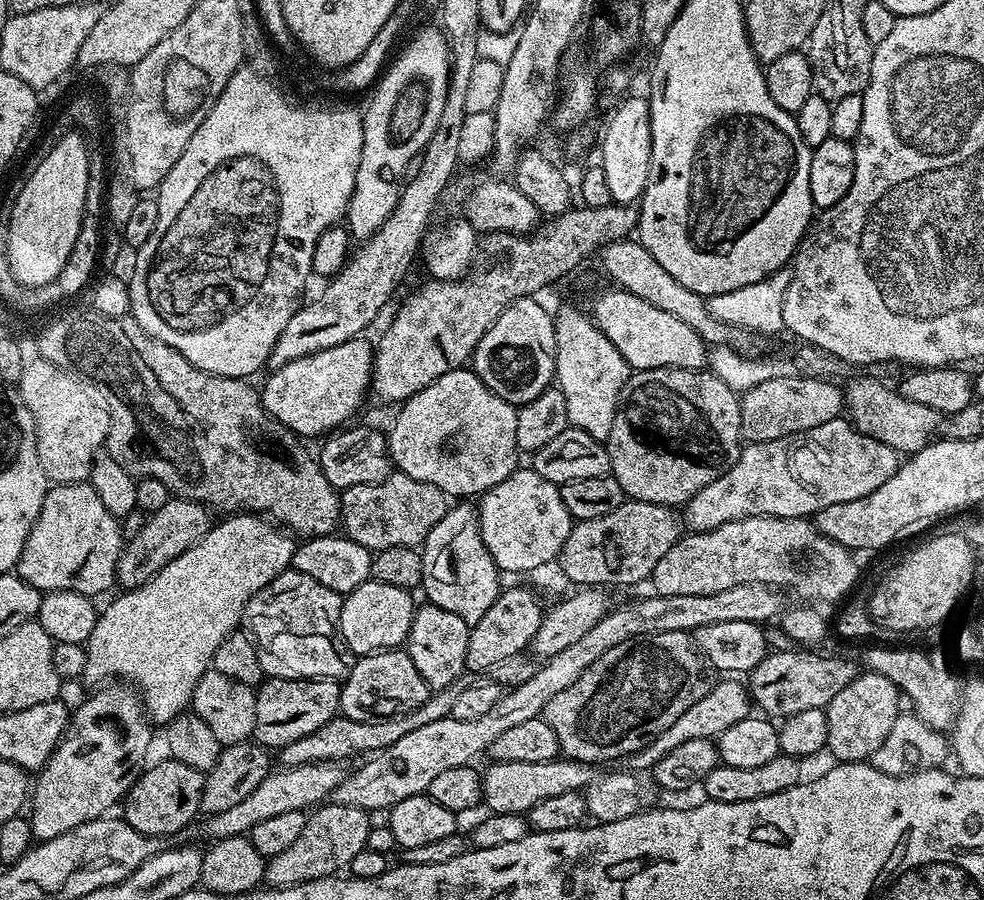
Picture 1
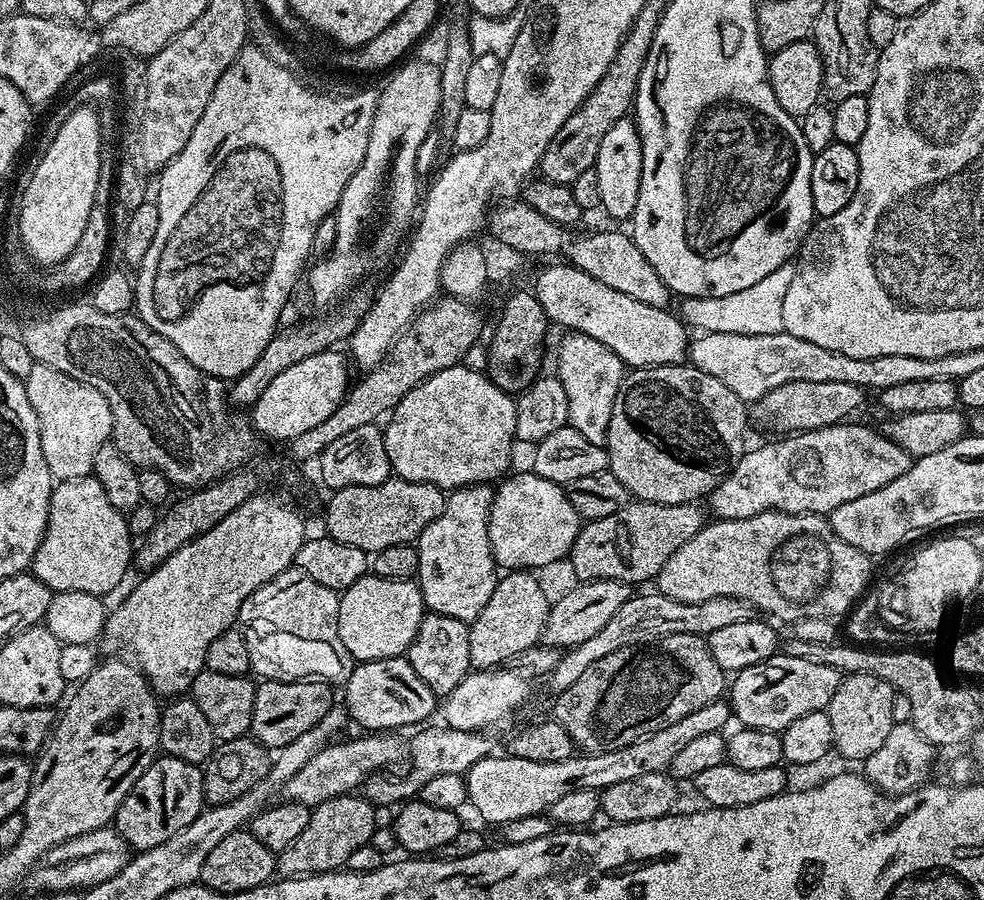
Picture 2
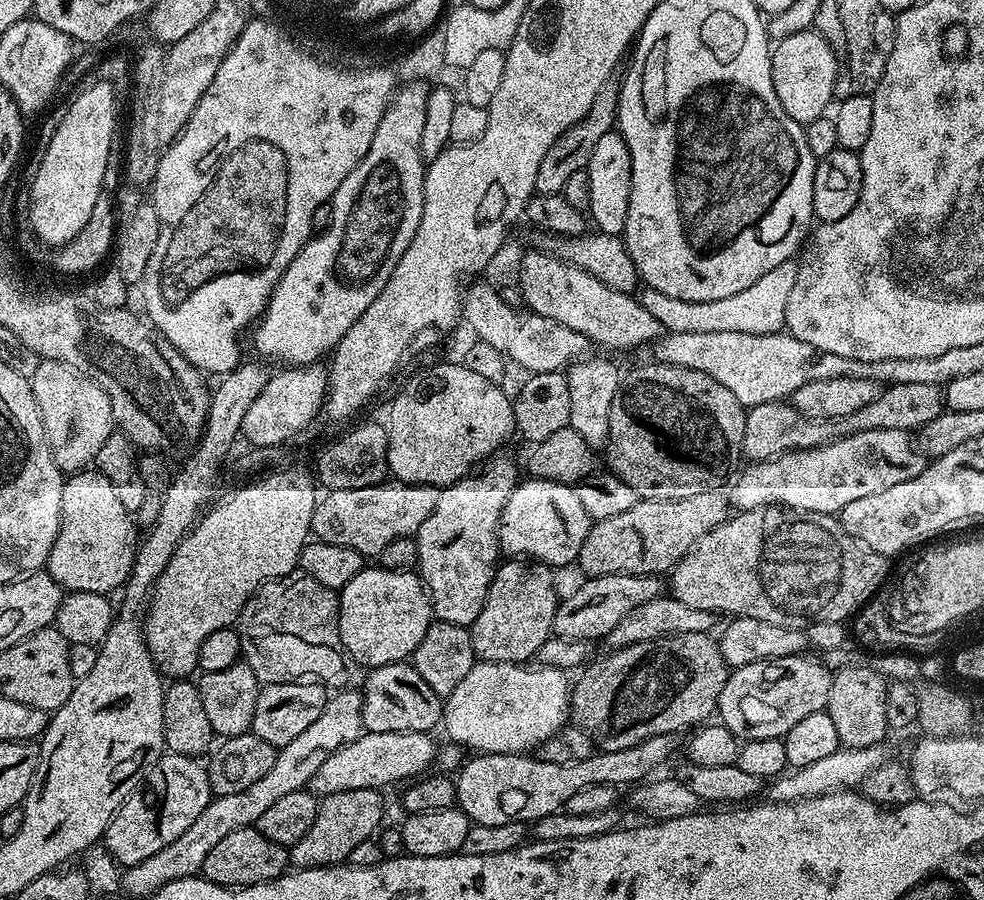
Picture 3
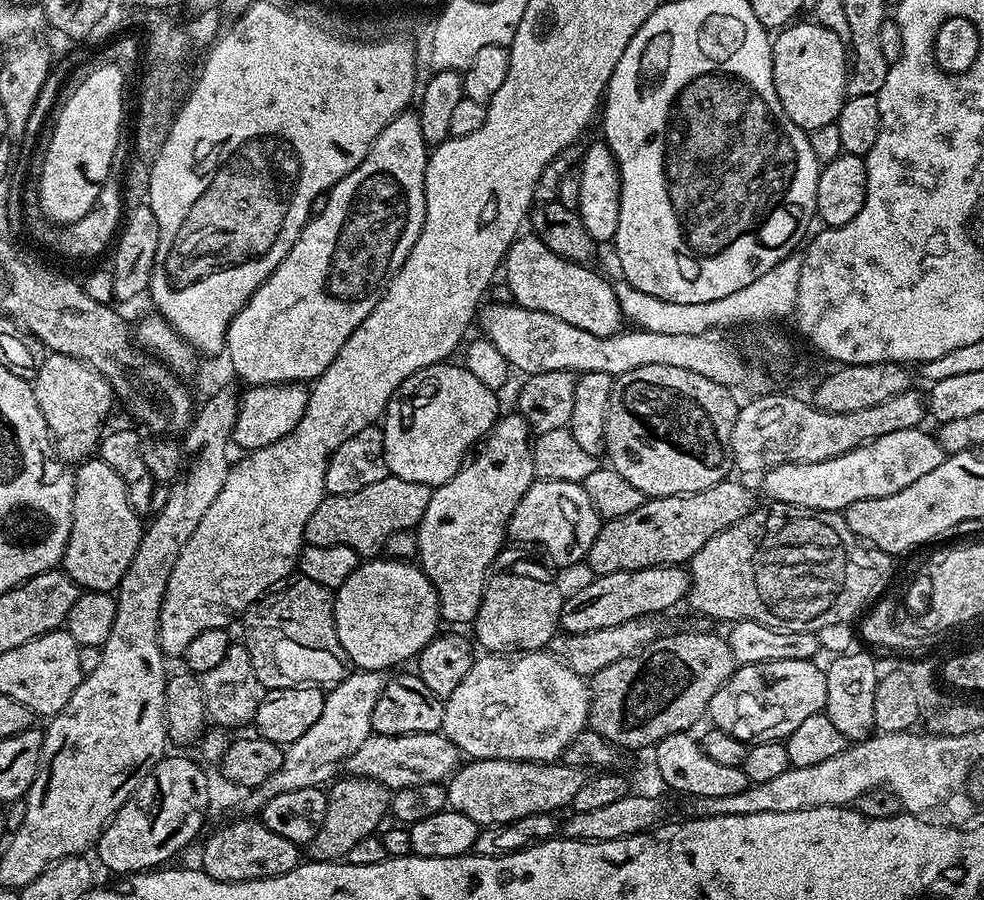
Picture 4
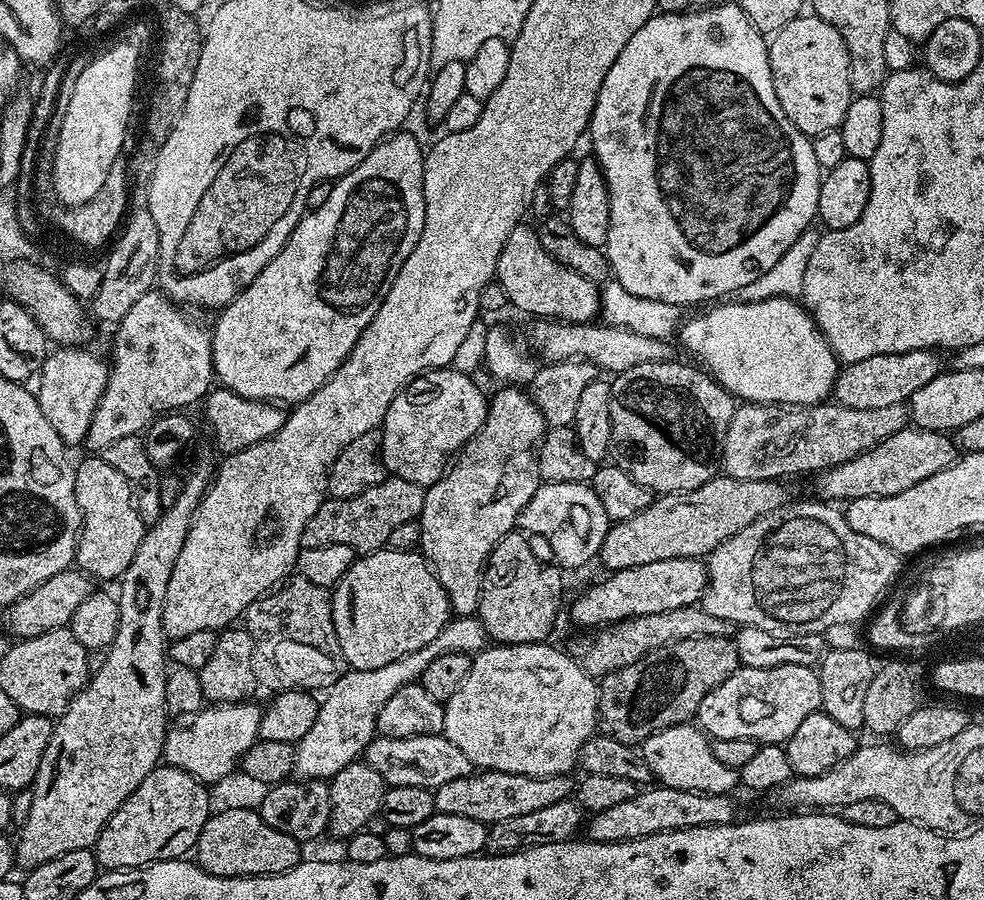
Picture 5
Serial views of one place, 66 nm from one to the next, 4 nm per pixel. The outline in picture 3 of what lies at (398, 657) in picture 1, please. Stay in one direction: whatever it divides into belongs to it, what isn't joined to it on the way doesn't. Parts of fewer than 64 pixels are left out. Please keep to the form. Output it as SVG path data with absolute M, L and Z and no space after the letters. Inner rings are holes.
M411 663L387 664L371 669L362 687L362 722L364 732L426 732L441 723L444 700L430 686Z

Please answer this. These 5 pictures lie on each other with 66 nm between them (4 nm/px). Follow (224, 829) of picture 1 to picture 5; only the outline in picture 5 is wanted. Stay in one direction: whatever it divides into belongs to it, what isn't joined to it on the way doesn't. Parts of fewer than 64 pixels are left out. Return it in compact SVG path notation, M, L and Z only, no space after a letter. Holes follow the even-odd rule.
M442 734L410 738L377 735L365 748L363 759L382 774L388 786L422 786L435 790L446 782L454 782L454 778L471 776L474 771L470 758Z

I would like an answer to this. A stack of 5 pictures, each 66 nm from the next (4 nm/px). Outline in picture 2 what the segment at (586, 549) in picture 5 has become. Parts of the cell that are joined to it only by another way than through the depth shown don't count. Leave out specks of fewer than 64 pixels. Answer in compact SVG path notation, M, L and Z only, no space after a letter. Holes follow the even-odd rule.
M531 470L511 476L501 479L498 484L500 489L497 487L492 494L490 518L488 519L492 557L496 559L497 565L504 570L548 568L551 564L558 563L563 556L565 559L571 553L582 527L580 515L574 510L574 506L570 506L568 493L561 485L550 482Z

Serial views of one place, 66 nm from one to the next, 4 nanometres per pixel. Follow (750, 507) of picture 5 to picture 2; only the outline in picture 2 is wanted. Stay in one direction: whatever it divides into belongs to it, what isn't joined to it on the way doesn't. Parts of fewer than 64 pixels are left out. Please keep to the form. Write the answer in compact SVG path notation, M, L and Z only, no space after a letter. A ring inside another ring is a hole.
M629 502L625 508L610 514L607 518L587 521L581 527L578 538L574 542L570 553L572 572L580 582L589 580L620 580L623 584L635 586L655 581L656 575L666 566L666 558L682 546L682 542L690 542L694 534L704 527L705 509L699 503L691 504L646 504L643 502Z

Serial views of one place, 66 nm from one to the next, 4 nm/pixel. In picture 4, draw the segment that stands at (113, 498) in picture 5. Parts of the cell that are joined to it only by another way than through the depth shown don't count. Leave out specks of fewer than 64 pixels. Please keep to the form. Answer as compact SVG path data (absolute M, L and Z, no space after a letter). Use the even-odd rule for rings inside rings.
M89 458L75 469L74 475L74 510L62 571L82 590L112 594L120 587L122 574L130 570L130 562L134 562L142 520L130 506L130 498L126 498L122 478L106 462Z

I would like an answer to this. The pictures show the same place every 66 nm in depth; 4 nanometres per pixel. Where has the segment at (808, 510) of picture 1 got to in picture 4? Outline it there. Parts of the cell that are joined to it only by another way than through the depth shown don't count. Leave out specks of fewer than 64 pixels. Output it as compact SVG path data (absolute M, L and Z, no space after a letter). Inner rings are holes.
M923 427L894 430L894 434L882 434L882 438L874 438L862 446L854 446L854 450L846 450L846 454L838 458L826 458L826 462L774 466L763 473L764 492L772 499L769 501L777 505L793 504L799 508L838 513L866 498L898 494L898 490L906 490L906 486L942 466L946 454L939 439L924 431Z

